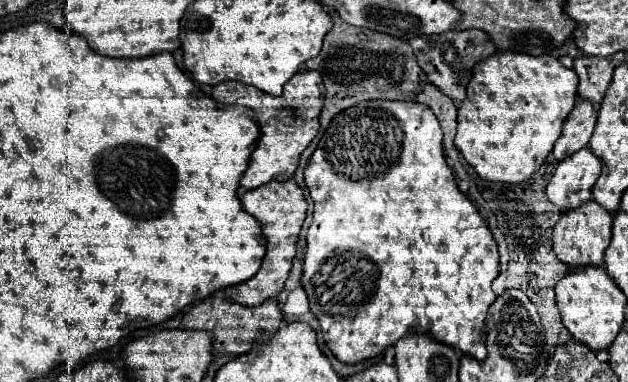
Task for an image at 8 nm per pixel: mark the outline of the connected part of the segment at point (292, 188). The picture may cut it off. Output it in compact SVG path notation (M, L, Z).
M290 178L286 182L276 182L276 180L266 182L260 188L244 192L240 200L242 200L244 210L248 214L252 214L262 226L262 232L266 236L266 256L264 256L262 268L256 272L256 276L252 276L244 284L236 284L232 288L226 288L224 294L226 294L226 298L230 298L232 302L238 302L238 304L260 306L260 302L280 294L280 290L284 288L284 282L286 282L290 268L292 268L292 258L296 254L296 244L298 244L300 228L306 218L308 204L302 194L302 188L294 182L294 178Z

